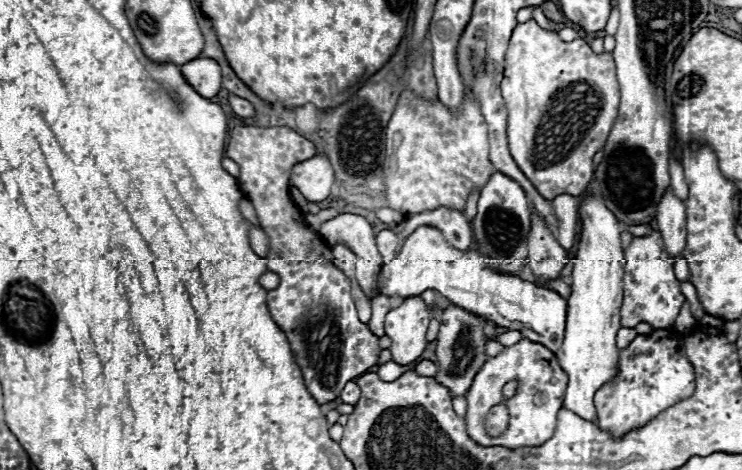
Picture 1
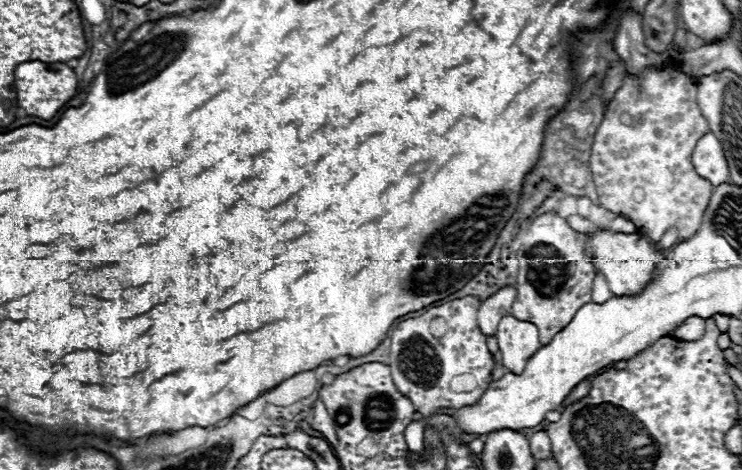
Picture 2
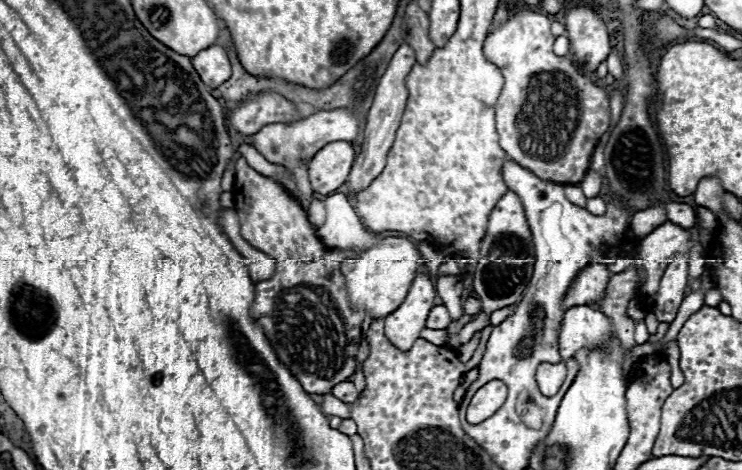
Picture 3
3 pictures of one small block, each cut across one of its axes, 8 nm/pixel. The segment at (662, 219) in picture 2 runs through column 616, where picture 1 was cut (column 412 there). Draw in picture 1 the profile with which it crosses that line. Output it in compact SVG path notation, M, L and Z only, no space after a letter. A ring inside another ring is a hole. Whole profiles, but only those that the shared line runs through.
M466 88L464 102L456 110L448 110L438 102L438 98L432 102L416 96L412 90L404 90L386 126L386 158L382 170L386 182L386 202L400 214L418 214L440 206L464 210L468 196L474 190L482 190L490 176L496 172L488 160L488 126L484 122L476 96Z

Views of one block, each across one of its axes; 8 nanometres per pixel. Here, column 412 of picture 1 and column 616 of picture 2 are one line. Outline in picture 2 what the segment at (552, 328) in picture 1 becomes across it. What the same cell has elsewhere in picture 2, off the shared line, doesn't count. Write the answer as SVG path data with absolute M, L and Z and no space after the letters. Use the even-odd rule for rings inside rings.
M604 228L596 232L586 232L584 254L592 262L592 266L604 274L608 288L614 296L628 296L640 292L652 280L652 274L656 274L656 270L662 266L660 252L656 252L654 244L646 236L622 234Z

